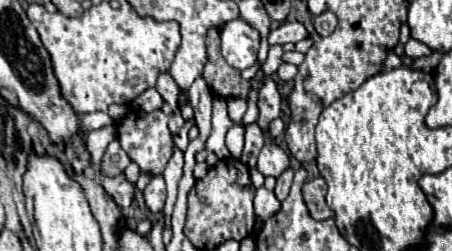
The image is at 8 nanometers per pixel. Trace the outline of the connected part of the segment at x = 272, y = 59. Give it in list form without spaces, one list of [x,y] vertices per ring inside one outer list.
[[[271,46],[269,48],[267,59],[262,65],[262,70],[266,77],[271,76],[279,68],[281,54],[283,54],[283,48],[281,46]]]

